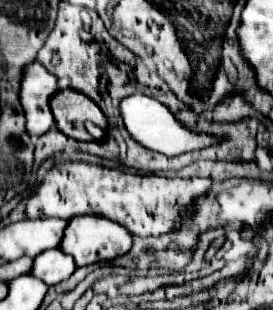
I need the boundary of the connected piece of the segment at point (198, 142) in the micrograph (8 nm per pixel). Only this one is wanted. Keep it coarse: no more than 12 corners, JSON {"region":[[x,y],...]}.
{"region":[[128,95],[118,109],[134,141],[182,155],[214,147],[188,129],[164,103]]}

